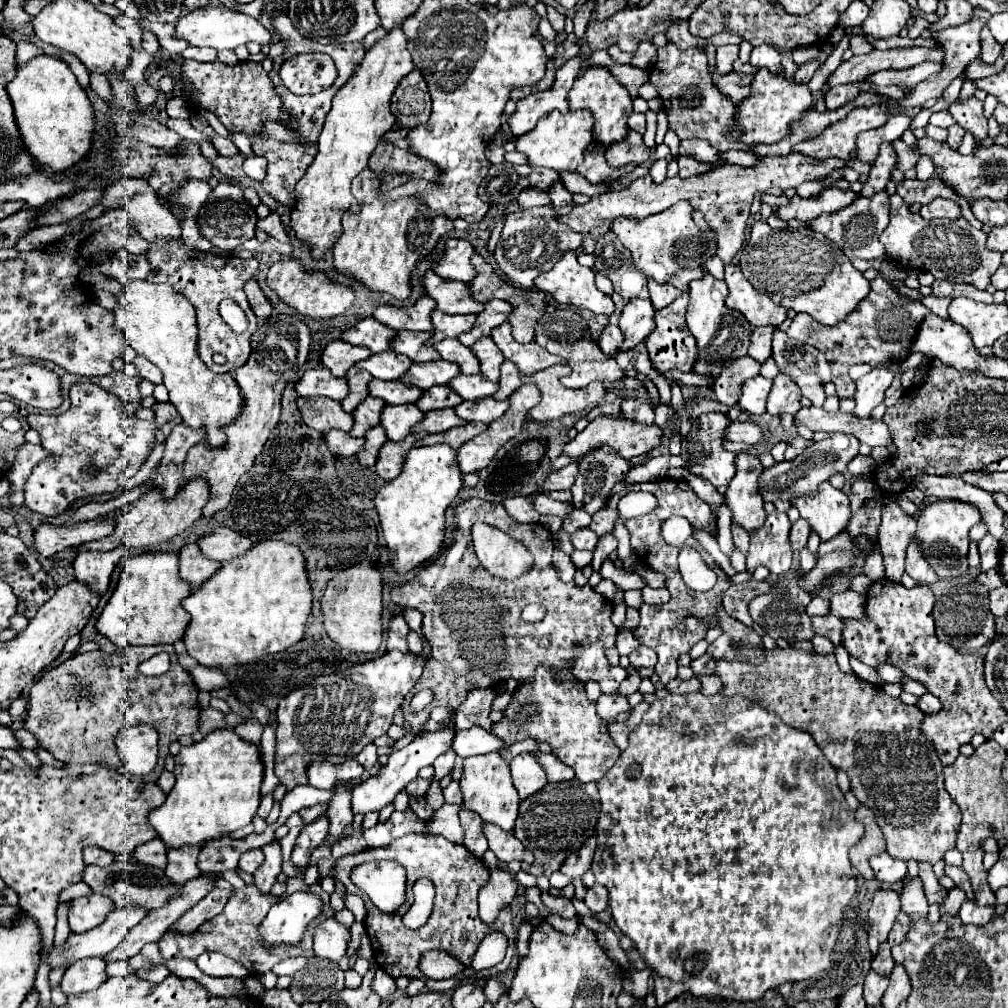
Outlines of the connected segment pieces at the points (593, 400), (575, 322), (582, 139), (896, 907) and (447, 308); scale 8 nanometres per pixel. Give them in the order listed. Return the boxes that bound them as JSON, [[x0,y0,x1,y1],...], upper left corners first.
[[523,364,605,422],[535,306,625,382],[515,110,595,172],[869,890,901,956],[423,272,483,314]]

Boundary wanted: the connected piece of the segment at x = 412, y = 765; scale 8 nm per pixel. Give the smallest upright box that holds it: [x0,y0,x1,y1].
[351,722,455,814]

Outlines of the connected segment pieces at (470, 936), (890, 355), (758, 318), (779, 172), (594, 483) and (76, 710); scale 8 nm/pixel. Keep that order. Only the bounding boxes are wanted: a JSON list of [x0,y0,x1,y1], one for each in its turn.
[[329,834,515,992],[787,276,929,398],[725,264,787,326],[559,152,845,264],[571,450,631,516],[25,644,199,776]]

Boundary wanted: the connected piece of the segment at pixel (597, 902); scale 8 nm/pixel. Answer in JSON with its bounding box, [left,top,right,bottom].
[585,884,607,912]

